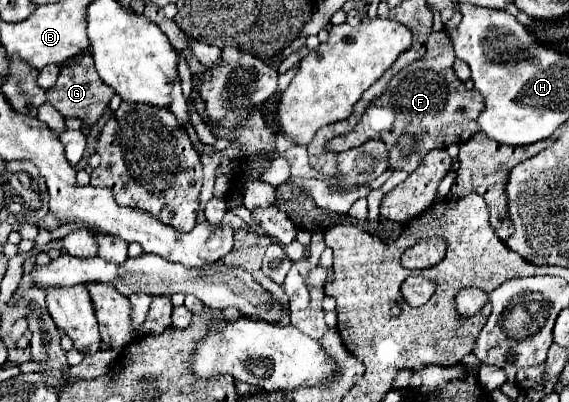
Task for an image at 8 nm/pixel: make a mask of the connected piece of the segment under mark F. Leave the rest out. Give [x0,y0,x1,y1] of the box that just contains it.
[329,31,483,173]

